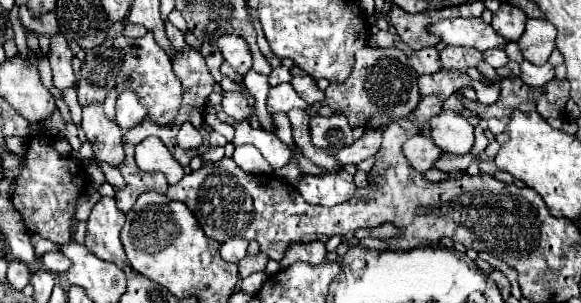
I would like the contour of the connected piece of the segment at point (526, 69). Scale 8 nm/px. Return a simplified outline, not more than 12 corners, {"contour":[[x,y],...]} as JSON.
{"contour":[[520,63],[520,79],[526,85],[542,87],[554,79],[550,63],[538,67]]}

